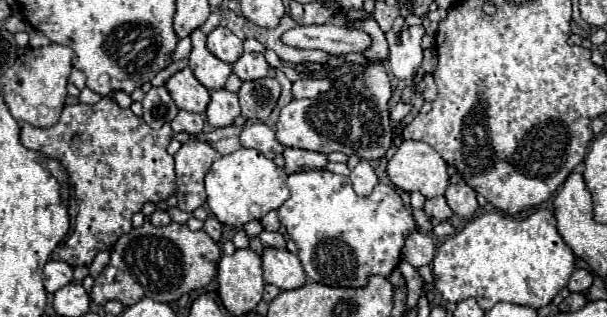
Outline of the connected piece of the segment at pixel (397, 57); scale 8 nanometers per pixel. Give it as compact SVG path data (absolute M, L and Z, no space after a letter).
M411 26L399 36L393 32L387 32L387 40L391 46L391 56L389 56L389 70L395 78L407 80L413 78L415 72L421 68L421 38L425 30L421 26Z

